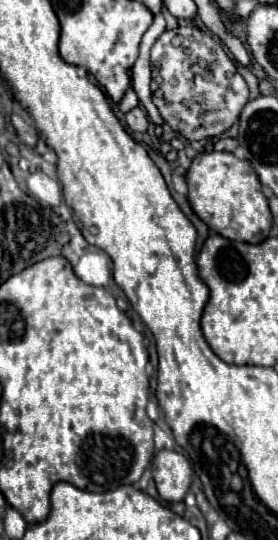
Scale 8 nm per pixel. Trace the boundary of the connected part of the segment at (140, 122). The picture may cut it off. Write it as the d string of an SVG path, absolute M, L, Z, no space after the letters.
M133 108L125 114L125 120L127 120L127 126L133 130L133 132L145 132L147 126L149 126L149 118L145 116L145 112L141 108Z

